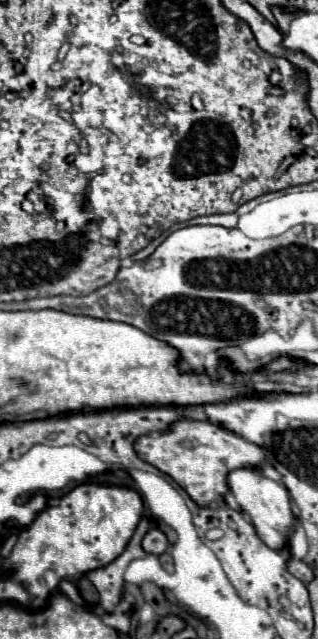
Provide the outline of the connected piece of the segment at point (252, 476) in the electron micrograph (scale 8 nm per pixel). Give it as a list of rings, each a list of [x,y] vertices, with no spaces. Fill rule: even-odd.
[[[251,468],[233,470],[229,474],[227,482],[229,482],[229,488],[231,488],[233,496],[237,498],[239,506],[251,518],[251,524],[255,526],[259,538],[273,550],[285,548],[289,544],[289,534],[291,534],[293,526],[295,526],[295,516],[291,512],[289,492],[283,486],[279,486],[277,482],[263,476],[259,470],[251,470]]]

